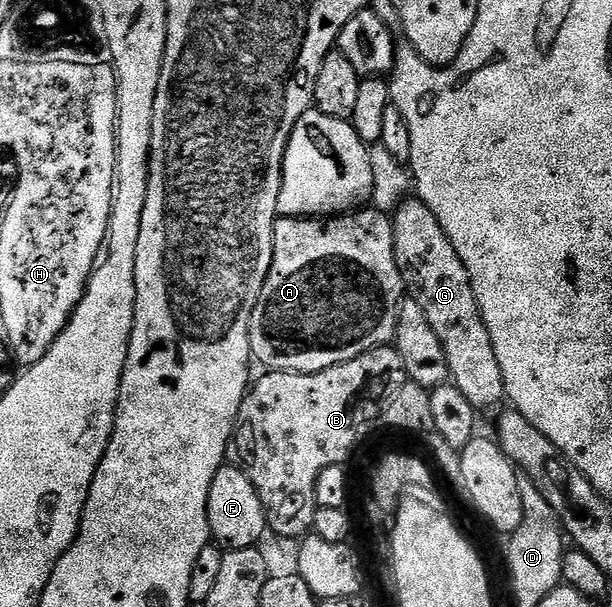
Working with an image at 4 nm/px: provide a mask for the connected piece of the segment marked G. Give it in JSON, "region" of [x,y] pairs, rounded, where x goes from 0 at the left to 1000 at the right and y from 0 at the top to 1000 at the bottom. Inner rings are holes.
{"region":[[[685,326],[658,329],[647,341],[639,366],[644,418],[654,455],[660,461],[660,473],[672,494],[683,498],[683,504],[690,504],[690,517],[696,517],[696,530],[709,537],[709,550],[716,550],[716,563],[722,563],[737,631],[743,633],[748,643],[755,643],[755,649],[761,649],[765,661],[779,675],[807,671],[815,659],[825,657],[820,603],[814,603],[814,588],[807,585],[807,563],[801,563],[801,550],[781,511],[781,498],[775,491],[775,478],[768,471],[768,458],[761,451],[761,438],[755,425],[748,425],[735,392],[729,392],[722,372],[716,372],[716,359],[703,353],[703,339],[691,336]]]}

